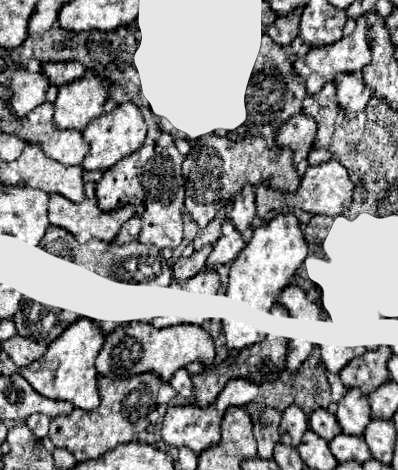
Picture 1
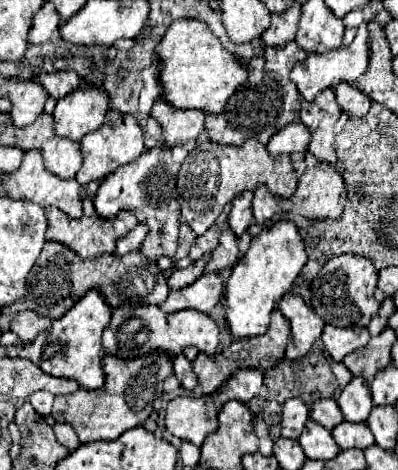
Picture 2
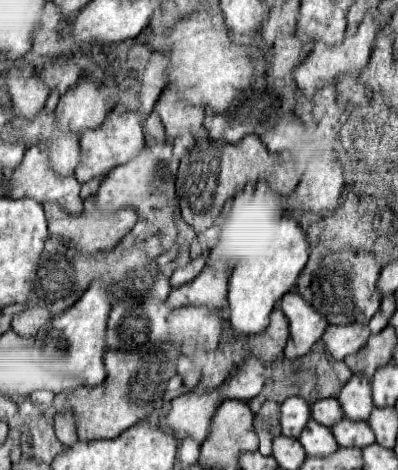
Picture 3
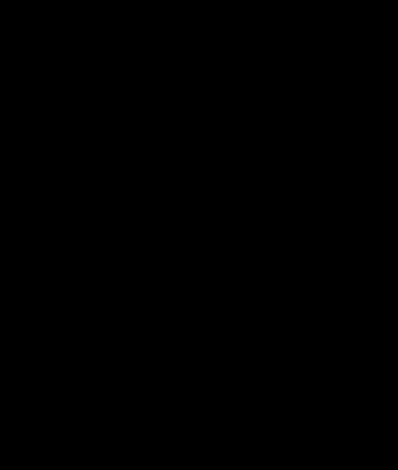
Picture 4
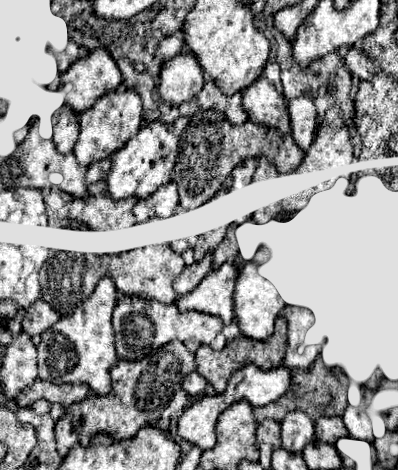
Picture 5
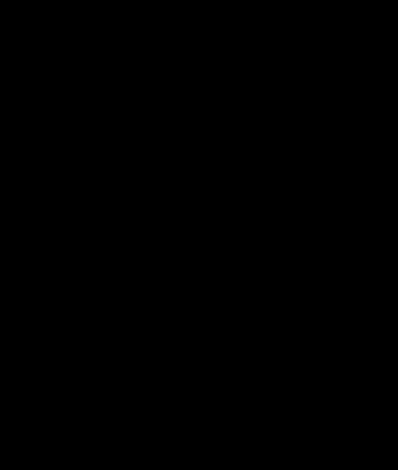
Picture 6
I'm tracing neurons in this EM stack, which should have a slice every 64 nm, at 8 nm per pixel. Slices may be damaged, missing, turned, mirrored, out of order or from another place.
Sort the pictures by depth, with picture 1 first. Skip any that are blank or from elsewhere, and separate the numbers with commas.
1, 2, 3, 5

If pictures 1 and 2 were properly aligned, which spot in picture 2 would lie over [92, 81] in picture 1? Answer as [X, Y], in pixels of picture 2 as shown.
[88, 97]

